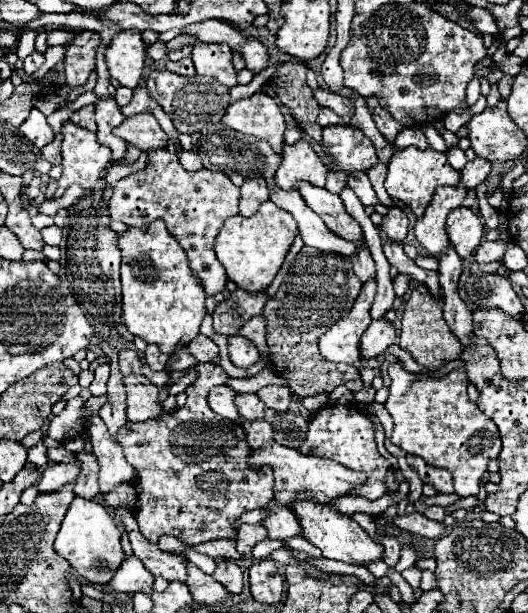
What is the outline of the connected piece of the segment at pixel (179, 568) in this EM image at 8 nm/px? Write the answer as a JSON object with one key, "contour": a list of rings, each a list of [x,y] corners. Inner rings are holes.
{"contour":[[[117,510],[117,514],[121,516],[123,526],[129,532],[129,540],[131,540],[131,546],[133,546],[133,556],[137,556],[153,576],[163,576],[169,582],[173,582],[173,580],[185,582],[187,562],[189,562],[187,556],[159,550],[157,544],[151,544],[143,538],[133,514],[123,512],[123,510]]]}

